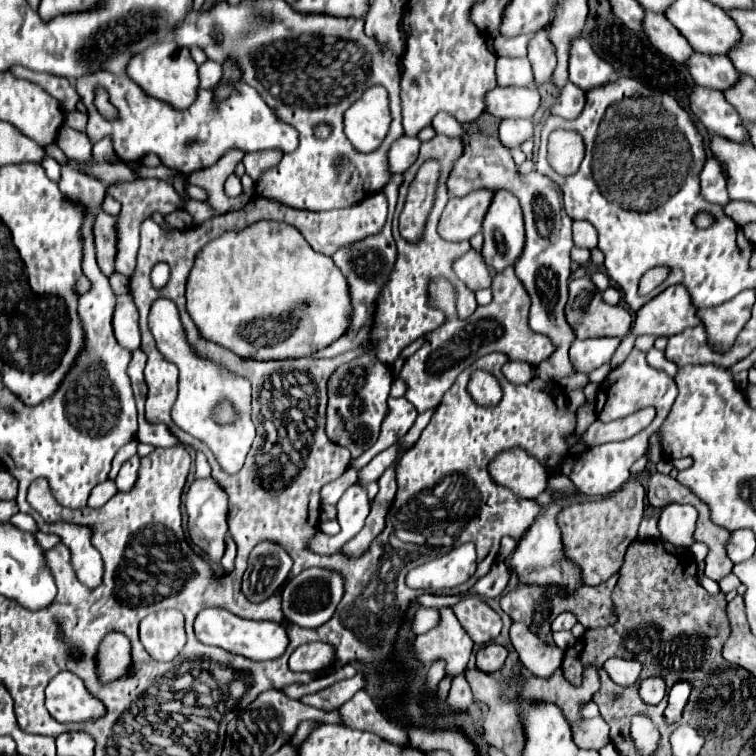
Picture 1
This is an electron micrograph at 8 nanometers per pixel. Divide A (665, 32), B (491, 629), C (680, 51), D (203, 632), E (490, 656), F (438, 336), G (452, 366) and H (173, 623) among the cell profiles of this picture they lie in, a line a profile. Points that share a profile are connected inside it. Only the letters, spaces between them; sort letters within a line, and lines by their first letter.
A C
B
D
E
F G
H

